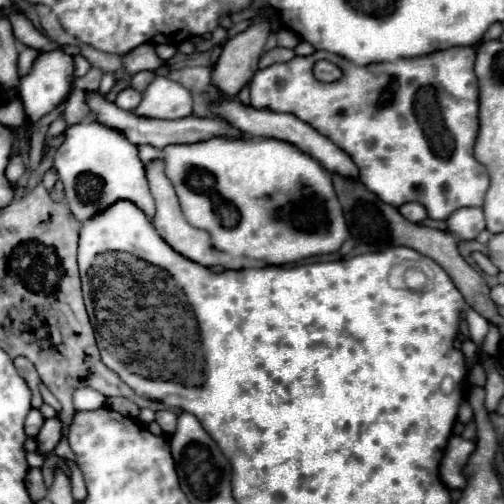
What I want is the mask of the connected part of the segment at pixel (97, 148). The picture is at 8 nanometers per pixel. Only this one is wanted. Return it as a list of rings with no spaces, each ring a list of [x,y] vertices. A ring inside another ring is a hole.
[[[98,122],[72,124],[64,130],[64,142],[56,148],[52,168],[64,184],[66,200],[72,214],[84,222],[98,210],[114,204],[120,198],[132,200],[148,218],[154,216],[154,200],[148,190],[144,164],[138,158],[138,150],[118,130],[102,126]]]

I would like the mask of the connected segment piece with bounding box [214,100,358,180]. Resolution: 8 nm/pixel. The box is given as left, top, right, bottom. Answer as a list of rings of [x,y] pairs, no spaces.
[[[234,100],[220,102],[214,108],[216,108],[216,112],[220,114],[222,120],[226,120],[228,124],[240,128],[244,134],[250,134],[254,138],[274,138],[274,140],[282,140],[282,142],[294,144],[302,152],[306,152],[312,158],[316,158],[328,172],[342,174],[344,178],[358,180],[358,166],[354,166],[352,158],[344,150],[340,150],[334,142],[330,142],[326,136],[318,134],[314,128],[310,128],[306,122],[298,120],[296,116],[292,116],[292,114],[276,114],[272,110],[254,110],[250,106],[242,106],[240,102],[234,102]]]

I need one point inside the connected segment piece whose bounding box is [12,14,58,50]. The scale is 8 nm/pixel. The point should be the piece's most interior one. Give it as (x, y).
(24, 30)

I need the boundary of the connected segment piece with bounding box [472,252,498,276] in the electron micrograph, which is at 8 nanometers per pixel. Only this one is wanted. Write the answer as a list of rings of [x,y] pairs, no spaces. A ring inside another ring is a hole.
[[[472,252],[472,258],[476,260],[476,264],[478,264],[486,274],[492,274],[492,276],[498,274],[498,268],[496,268],[496,266],[490,262],[490,258],[484,256],[482,252]]]

